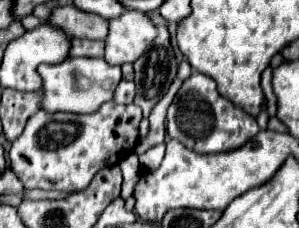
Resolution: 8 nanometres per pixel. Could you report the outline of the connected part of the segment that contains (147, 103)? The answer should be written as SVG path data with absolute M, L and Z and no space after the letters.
M158 24L156 28L158 36L152 48L134 62L134 84L136 84L134 104L142 108L144 118L148 118L150 110L166 94L178 70L178 62L174 60L174 52L170 46L168 28L164 24Z

